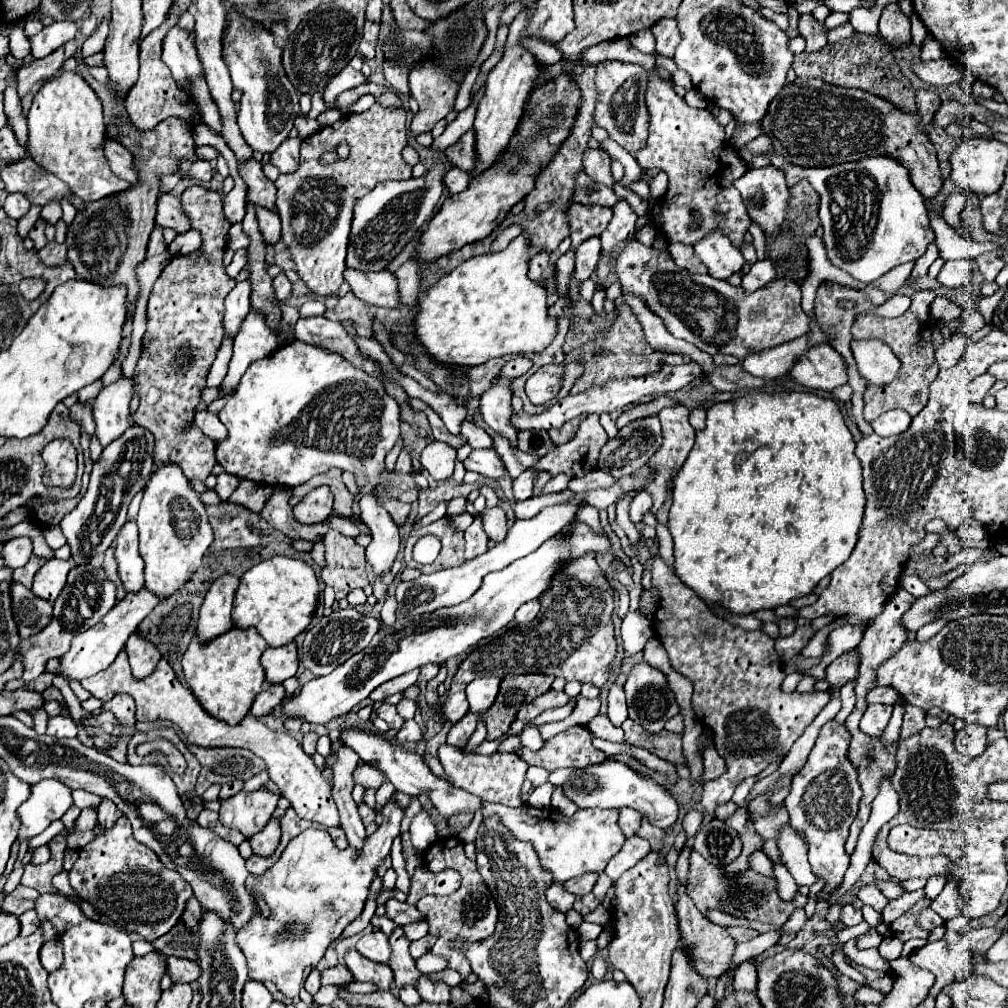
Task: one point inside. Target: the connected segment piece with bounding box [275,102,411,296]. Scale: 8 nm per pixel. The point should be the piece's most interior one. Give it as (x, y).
(314, 204)

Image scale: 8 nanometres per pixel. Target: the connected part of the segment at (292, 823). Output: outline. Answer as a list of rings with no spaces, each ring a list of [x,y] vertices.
[[[289,808],[287,812],[285,812],[285,816],[281,816],[281,832],[283,832],[283,836],[281,836],[281,844],[279,844],[279,848],[275,850],[275,854],[271,856],[271,858],[279,858],[281,854],[283,854],[283,850],[285,850],[285,846],[289,844],[289,840],[291,838],[295,838],[295,836],[299,836],[301,832],[303,832],[303,828],[323,828],[323,826],[319,826],[319,824],[315,824],[315,822],[307,822],[307,820],[301,820],[299,816],[295,816],[295,812]]]

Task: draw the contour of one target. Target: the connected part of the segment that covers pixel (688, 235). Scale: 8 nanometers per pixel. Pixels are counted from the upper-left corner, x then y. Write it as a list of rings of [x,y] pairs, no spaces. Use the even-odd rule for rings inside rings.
[[[651,70],[649,74],[649,138],[645,148],[635,152],[633,156],[641,168],[657,168],[669,176],[669,188],[659,202],[661,214],[659,226],[655,230],[667,240],[667,244],[681,242],[689,246],[695,246],[713,230],[719,230],[731,240],[735,248],[741,248],[743,234],[749,230],[749,218],[739,192],[733,188],[733,182],[749,170],[747,162],[743,162],[741,154],[737,154],[733,146],[725,142],[725,128],[715,122],[713,114],[707,108],[689,108],[687,102],[675,94],[669,82],[657,78],[655,70]],[[691,210],[697,210],[703,218],[701,228],[693,232],[689,230]]]

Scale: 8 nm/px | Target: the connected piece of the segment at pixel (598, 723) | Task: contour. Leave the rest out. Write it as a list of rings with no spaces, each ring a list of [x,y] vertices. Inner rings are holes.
[[[606,714],[596,715],[587,726],[592,734],[598,738],[603,738],[614,743],[627,744],[622,728],[613,726]]]

